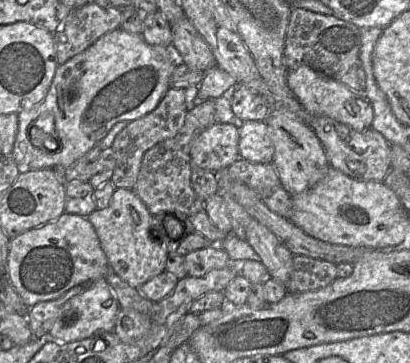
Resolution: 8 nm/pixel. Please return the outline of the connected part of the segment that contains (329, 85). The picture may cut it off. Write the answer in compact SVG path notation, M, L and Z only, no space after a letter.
M307 65L290 69L287 73L287 85L299 103L310 114L327 116L346 124L355 131L364 131L370 128L373 108L364 92L355 92L343 83Z

